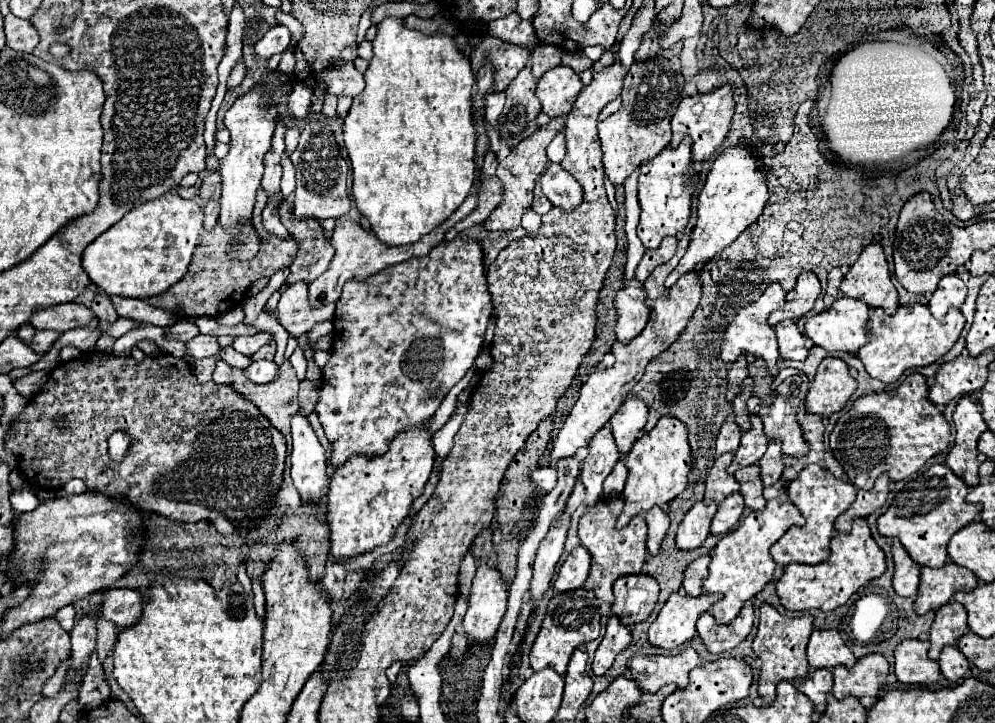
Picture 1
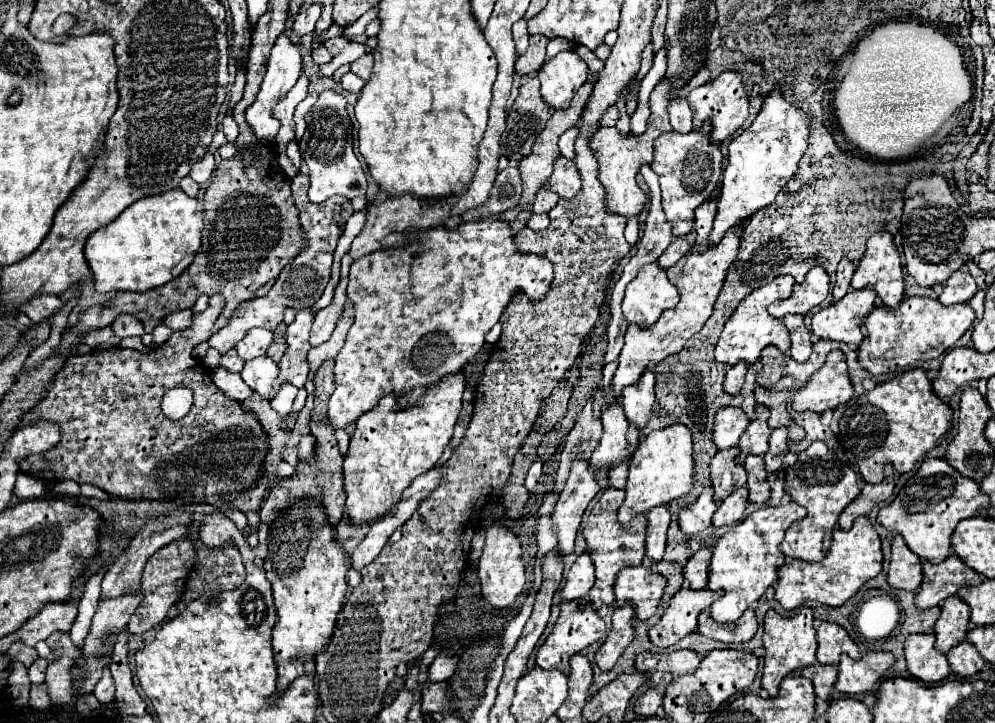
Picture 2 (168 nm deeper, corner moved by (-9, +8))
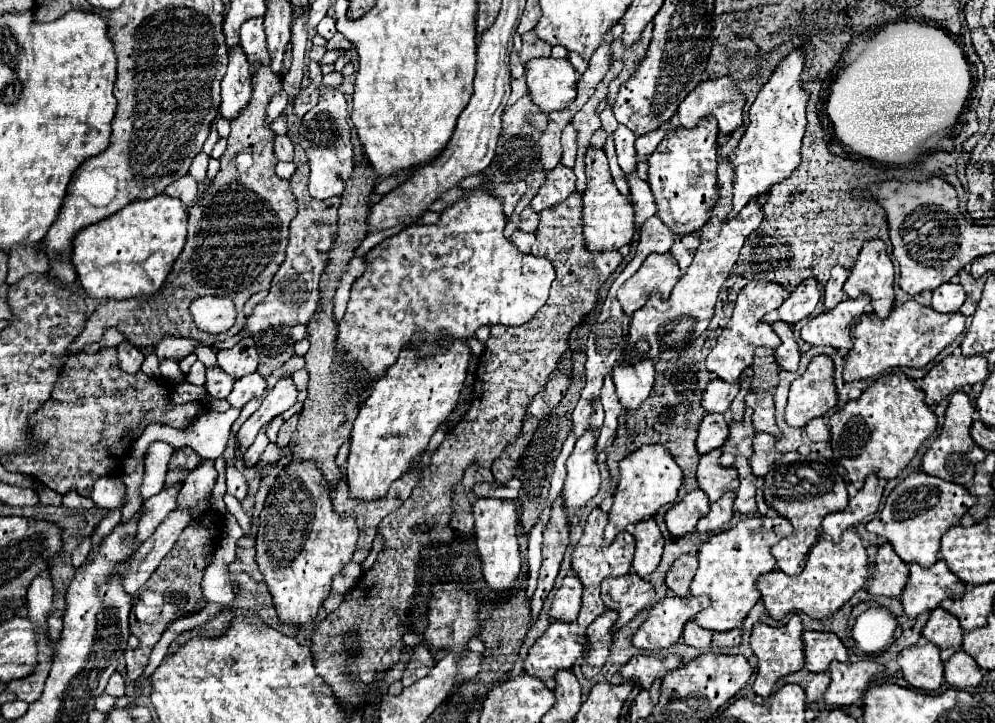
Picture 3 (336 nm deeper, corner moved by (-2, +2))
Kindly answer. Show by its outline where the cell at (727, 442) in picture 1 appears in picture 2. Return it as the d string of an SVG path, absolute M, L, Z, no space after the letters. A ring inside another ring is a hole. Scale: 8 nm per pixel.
M722 408L714 420L714 442L718 448L732 448L738 446L740 436L748 426L748 418L742 408Z

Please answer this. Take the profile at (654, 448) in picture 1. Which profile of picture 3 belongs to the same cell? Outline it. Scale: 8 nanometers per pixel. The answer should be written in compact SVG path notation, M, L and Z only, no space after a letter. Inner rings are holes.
M643 446L619 462L619 484L613 494L613 506L609 510L609 524L605 526L603 544L609 546L613 538L629 524L653 518L663 504L673 504L683 480L681 468L663 446Z

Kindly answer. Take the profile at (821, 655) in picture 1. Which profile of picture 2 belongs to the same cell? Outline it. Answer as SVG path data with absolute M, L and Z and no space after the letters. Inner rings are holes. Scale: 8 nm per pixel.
M822 622L816 630L816 640L818 640L816 656L820 664L838 664L840 654L848 654L850 658L860 658L858 646L840 624Z

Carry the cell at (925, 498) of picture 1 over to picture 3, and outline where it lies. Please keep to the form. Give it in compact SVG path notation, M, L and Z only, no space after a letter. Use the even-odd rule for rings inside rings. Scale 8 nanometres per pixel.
M921 470L911 472L887 496L883 510L877 512L871 522L867 522L867 532L885 538L905 564L919 564L921 568L929 568L937 562L941 536L951 526L959 524L961 516L975 502L977 498L959 484L945 482L937 476L927 476Z

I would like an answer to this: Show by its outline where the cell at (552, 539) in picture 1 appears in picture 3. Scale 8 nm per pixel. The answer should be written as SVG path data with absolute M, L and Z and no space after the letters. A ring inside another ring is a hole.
M587 430L575 444L573 454L567 460L567 480L563 486L563 500L573 518L585 504L599 492L599 464L595 458L597 430Z

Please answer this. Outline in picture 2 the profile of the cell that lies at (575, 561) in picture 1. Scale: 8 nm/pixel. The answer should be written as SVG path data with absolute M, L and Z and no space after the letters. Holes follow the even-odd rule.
M582 552L578 560L572 564L566 584L562 588L562 598L564 600L576 600L588 594L588 590L594 584L594 568L592 568L592 558L588 552Z

